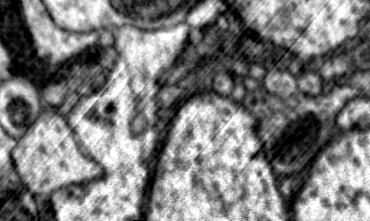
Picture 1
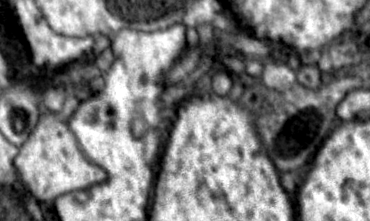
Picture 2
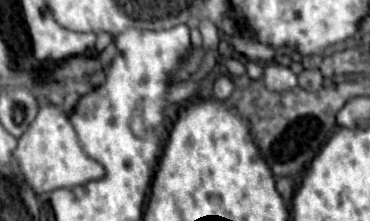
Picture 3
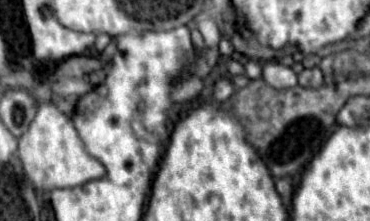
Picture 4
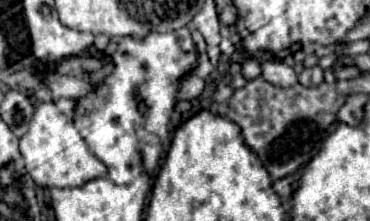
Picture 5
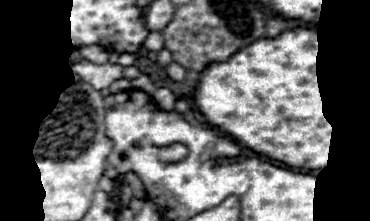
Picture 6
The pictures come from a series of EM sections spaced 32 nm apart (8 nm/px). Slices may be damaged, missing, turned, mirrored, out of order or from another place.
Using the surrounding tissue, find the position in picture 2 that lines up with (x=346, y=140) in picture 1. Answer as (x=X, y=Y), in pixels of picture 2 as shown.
(x=347, y=132)

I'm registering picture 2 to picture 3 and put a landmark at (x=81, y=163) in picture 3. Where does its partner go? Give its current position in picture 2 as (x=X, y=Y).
(x=84, y=168)

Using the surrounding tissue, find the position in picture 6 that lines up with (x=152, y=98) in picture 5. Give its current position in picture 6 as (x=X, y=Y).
(x=168, y=141)

